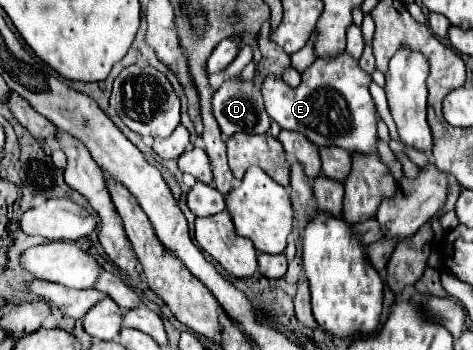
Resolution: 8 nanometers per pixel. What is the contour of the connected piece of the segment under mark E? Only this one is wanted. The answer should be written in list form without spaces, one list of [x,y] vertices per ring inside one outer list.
[[[347,54],[335,60],[315,60],[305,72],[297,88],[289,88],[283,80],[267,76],[263,82],[265,108],[271,120],[283,130],[299,132],[317,148],[337,146],[349,154],[377,154],[377,122],[381,120],[369,94],[371,76]]]

